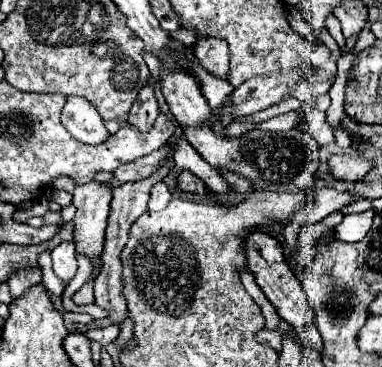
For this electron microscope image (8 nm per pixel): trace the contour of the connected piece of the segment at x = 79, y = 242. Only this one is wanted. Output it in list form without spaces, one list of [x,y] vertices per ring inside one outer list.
[[[103,182],[75,186],[73,204],[77,206],[77,214],[73,218],[77,254],[87,254],[93,266],[97,266],[105,242],[111,190],[105,190]]]

